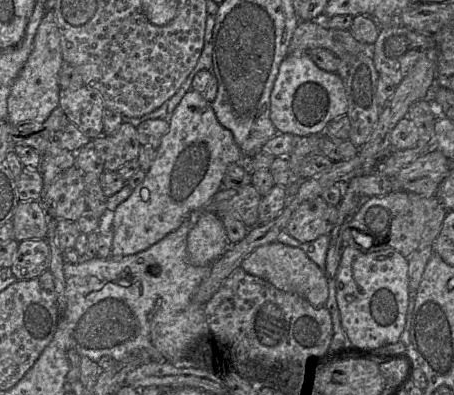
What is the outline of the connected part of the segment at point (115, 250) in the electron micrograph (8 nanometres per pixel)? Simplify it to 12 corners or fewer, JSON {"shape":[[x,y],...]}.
{"shape":[[189,89],[144,180],[113,211],[111,257],[179,228],[244,162]]}

